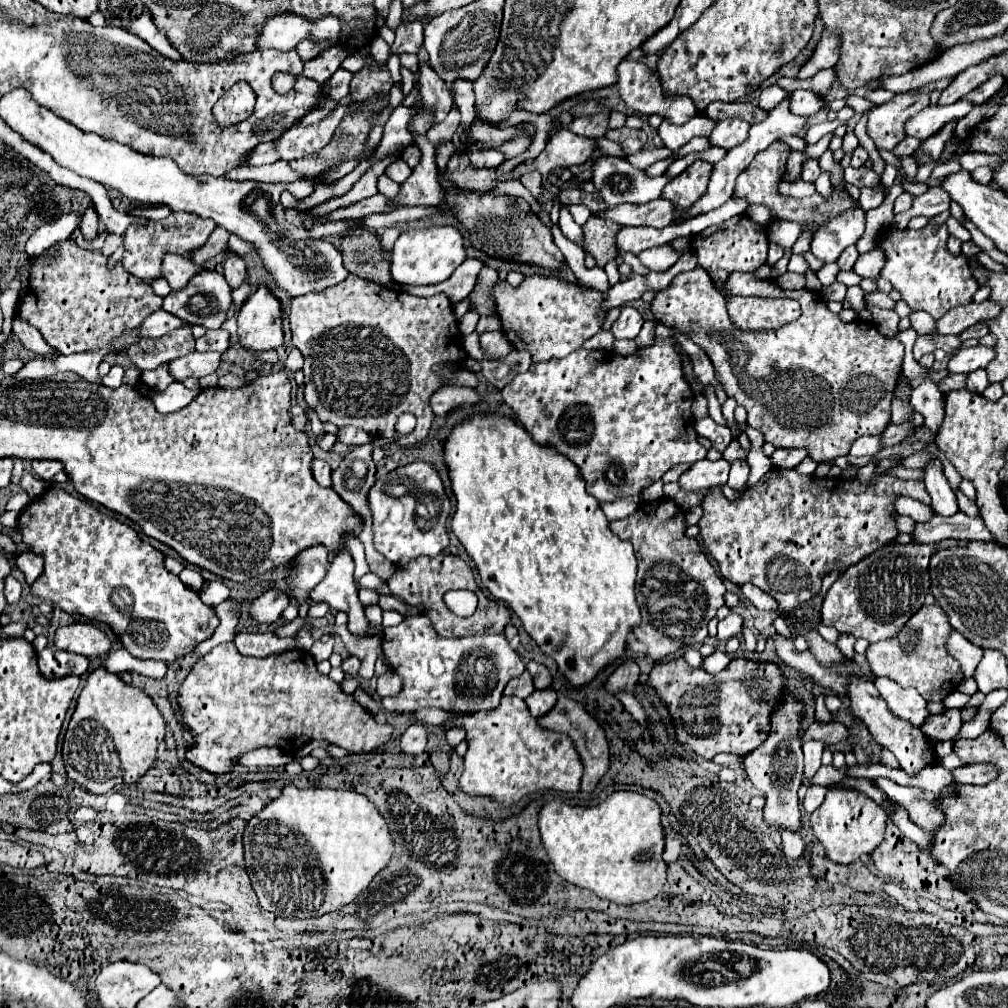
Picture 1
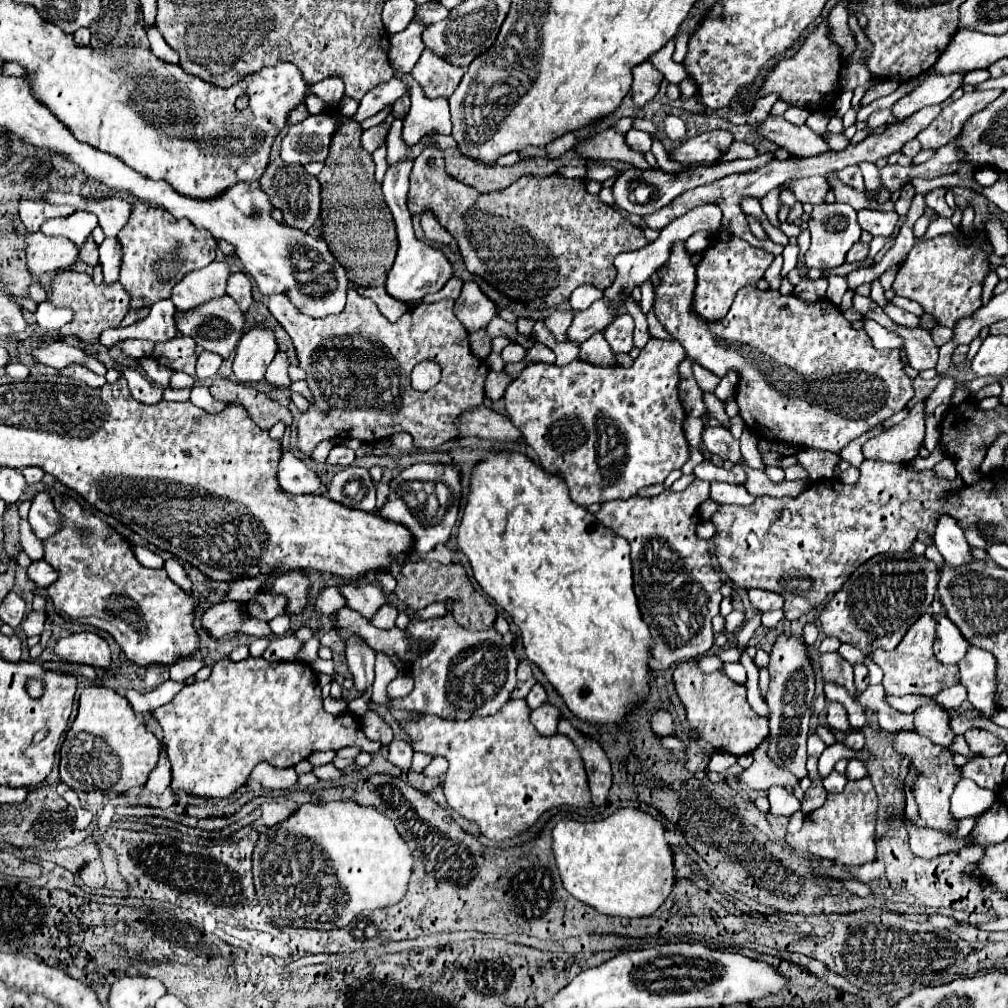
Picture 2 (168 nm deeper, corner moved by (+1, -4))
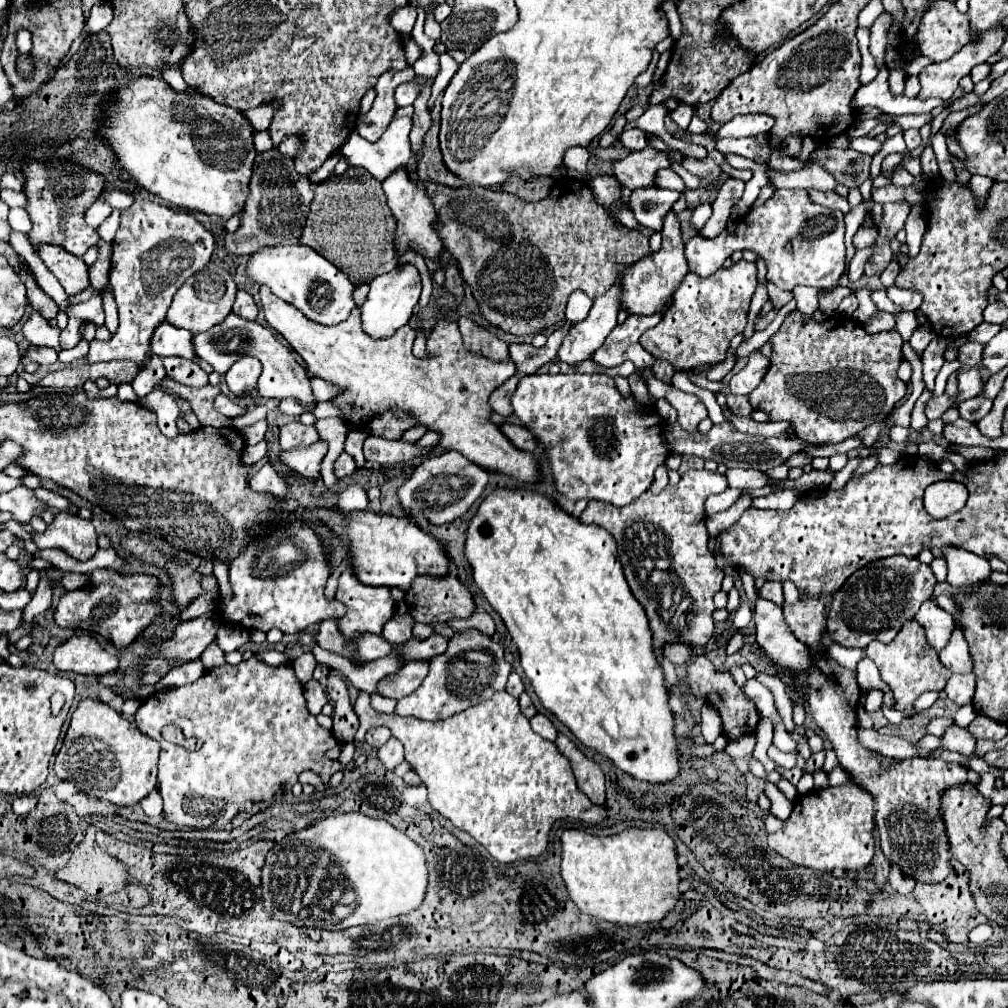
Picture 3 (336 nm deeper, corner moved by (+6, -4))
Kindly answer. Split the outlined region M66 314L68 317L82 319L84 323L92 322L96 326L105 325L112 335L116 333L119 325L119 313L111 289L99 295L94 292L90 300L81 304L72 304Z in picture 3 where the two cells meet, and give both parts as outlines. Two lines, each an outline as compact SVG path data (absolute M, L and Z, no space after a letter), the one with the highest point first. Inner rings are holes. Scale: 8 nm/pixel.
M111 289L99 294L102 297L103 308L105 313L105 326L108 328L110 334L114 334L117 331L119 325L119 313L114 301L113 293Z
M97 292L92 294L90 300L72 304L71 309L66 313L68 317L82 319L84 323L94 323L96 326L105 325L105 313L102 297Z

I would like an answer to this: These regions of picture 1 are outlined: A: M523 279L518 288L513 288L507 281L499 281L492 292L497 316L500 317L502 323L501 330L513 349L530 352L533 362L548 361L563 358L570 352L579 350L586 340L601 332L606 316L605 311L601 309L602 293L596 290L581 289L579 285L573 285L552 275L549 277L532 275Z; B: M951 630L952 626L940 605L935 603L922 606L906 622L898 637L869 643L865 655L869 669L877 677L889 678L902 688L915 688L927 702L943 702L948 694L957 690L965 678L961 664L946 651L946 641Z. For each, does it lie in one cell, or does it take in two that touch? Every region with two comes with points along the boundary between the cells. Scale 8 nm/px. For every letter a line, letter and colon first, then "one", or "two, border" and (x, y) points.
A: one
B: one

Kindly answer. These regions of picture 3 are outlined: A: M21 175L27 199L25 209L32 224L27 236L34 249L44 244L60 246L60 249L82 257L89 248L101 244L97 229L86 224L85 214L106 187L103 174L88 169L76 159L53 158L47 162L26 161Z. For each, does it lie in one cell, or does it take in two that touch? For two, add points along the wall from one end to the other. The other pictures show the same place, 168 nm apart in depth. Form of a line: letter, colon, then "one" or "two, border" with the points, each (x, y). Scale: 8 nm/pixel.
A: one

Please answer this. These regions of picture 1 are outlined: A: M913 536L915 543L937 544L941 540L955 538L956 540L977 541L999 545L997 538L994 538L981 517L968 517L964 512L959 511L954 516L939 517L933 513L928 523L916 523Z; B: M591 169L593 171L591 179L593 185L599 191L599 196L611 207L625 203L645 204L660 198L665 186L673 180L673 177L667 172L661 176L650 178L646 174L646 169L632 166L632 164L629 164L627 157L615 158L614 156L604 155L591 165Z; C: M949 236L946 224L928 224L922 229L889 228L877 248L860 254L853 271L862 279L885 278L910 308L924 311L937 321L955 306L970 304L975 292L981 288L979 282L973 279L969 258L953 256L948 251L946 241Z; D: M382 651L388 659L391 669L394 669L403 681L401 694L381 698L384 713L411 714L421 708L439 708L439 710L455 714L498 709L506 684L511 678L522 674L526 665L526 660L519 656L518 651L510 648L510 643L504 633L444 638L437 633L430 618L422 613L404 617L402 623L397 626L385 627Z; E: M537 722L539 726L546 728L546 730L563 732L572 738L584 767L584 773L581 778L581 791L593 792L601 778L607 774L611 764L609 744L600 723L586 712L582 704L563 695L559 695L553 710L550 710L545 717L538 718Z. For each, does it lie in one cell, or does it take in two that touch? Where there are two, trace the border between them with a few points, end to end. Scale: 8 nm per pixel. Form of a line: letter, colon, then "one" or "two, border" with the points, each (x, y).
A: one
B: one
C: two, border (879, 246), (885, 258), (884, 265), (879, 271), (879, 276)
D: one
E: one

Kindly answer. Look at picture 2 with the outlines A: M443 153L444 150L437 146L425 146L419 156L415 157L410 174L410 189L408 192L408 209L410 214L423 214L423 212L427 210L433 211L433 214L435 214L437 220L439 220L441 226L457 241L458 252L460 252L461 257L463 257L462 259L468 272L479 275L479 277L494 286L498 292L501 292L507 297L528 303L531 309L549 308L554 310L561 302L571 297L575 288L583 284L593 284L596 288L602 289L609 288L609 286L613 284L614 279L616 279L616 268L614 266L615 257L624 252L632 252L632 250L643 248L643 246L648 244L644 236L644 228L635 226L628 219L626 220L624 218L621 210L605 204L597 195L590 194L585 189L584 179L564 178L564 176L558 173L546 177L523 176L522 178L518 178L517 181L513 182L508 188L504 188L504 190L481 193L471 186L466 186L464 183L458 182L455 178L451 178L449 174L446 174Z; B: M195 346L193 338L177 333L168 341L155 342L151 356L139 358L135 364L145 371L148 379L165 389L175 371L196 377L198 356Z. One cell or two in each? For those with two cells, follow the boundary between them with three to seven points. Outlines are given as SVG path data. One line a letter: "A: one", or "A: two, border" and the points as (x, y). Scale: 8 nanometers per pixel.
A: one
B: two, border (149, 357), (152, 357), (161, 365), (167, 365), (174, 371)

